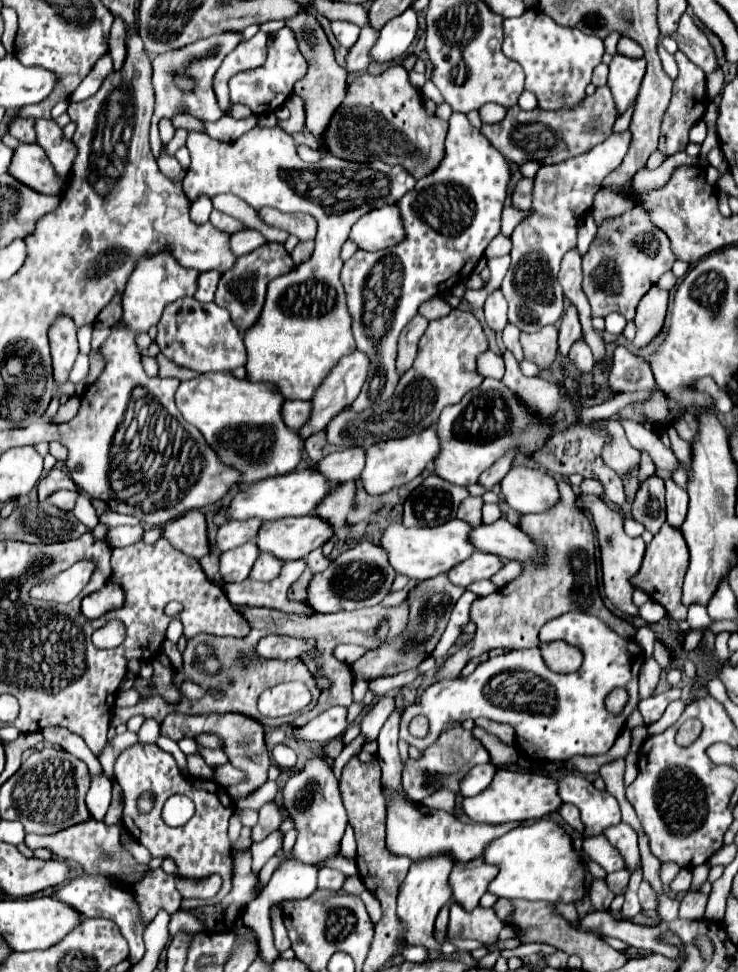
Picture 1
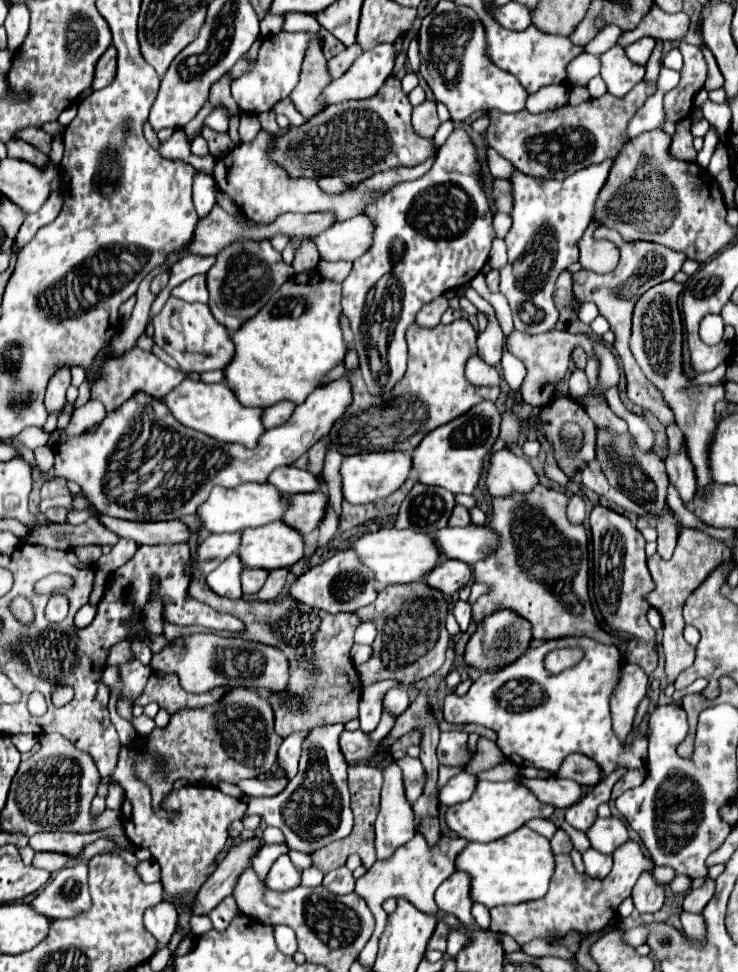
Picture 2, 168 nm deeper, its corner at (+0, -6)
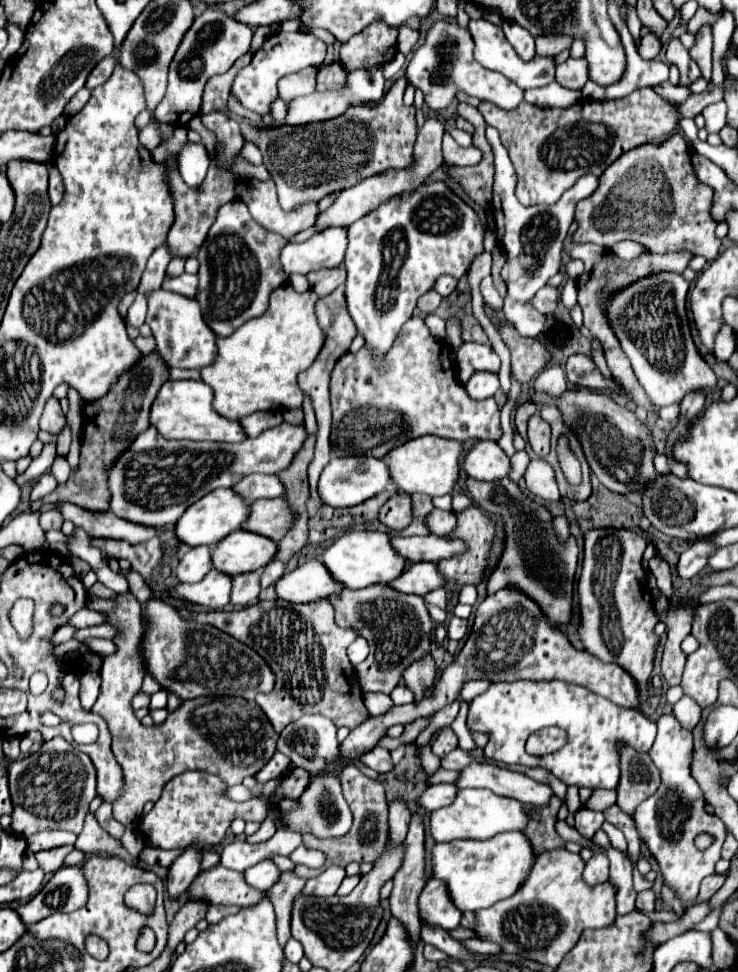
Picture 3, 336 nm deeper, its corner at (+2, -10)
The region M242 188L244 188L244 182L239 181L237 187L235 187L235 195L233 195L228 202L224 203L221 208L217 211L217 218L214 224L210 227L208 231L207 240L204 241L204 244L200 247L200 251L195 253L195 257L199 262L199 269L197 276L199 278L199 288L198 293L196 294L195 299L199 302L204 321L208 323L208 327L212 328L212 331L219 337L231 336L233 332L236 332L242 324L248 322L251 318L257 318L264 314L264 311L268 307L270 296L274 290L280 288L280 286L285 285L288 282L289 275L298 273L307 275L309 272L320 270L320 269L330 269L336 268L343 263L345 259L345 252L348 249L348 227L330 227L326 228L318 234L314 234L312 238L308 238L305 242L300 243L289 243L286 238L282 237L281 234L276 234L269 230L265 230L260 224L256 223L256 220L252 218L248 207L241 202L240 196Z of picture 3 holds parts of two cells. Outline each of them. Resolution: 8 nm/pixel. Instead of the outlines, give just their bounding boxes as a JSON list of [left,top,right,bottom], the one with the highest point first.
[[195,181,289,337],[280,227,348,275]]

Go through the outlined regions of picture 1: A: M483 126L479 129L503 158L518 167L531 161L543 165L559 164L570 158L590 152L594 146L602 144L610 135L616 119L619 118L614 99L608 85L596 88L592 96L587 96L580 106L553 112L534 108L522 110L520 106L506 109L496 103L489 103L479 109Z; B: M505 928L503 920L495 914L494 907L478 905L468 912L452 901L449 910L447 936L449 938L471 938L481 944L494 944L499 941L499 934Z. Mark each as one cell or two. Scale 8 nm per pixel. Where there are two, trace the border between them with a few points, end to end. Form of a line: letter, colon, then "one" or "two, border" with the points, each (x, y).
A: two, border (507, 109), (505, 115), (499, 121), (483, 124)
B: one

